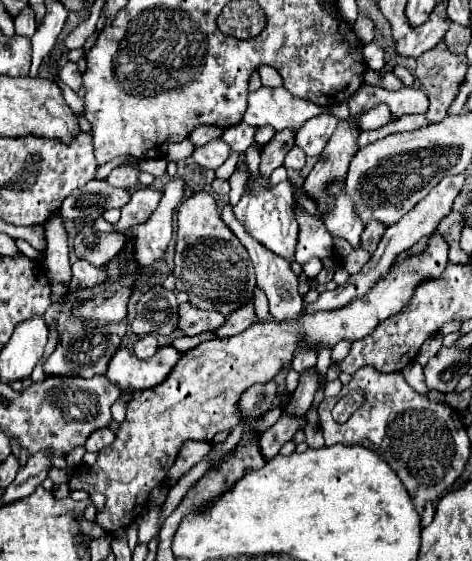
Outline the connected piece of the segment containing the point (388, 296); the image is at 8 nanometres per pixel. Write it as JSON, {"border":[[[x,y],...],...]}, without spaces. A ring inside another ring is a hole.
{"border":[[[433,236],[421,258],[409,256],[405,262],[395,264],[365,298],[337,312],[317,312],[317,316],[301,316],[301,320],[283,324],[255,322],[237,336],[203,342],[183,352],[161,384],[133,394],[115,442],[97,454],[97,462],[91,468],[79,466],[73,470],[69,490],[101,492],[107,498],[103,510],[97,510],[95,516],[95,522],[101,522],[105,532],[113,534],[123,526],[131,526],[141,516],[151,490],[167,480],[183,442],[191,438],[211,442],[217,432],[235,428],[243,420],[243,412],[237,408],[241,394],[255,382],[273,380],[281,372],[281,366],[293,360],[299,340],[315,348],[317,344],[335,346],[341,338],[353,342],[367,336],[381,320],[399,312],[409,302],[413,288],[421,280],[435,278],[445,270],[447,250],[447,242],[441,236]]]}

